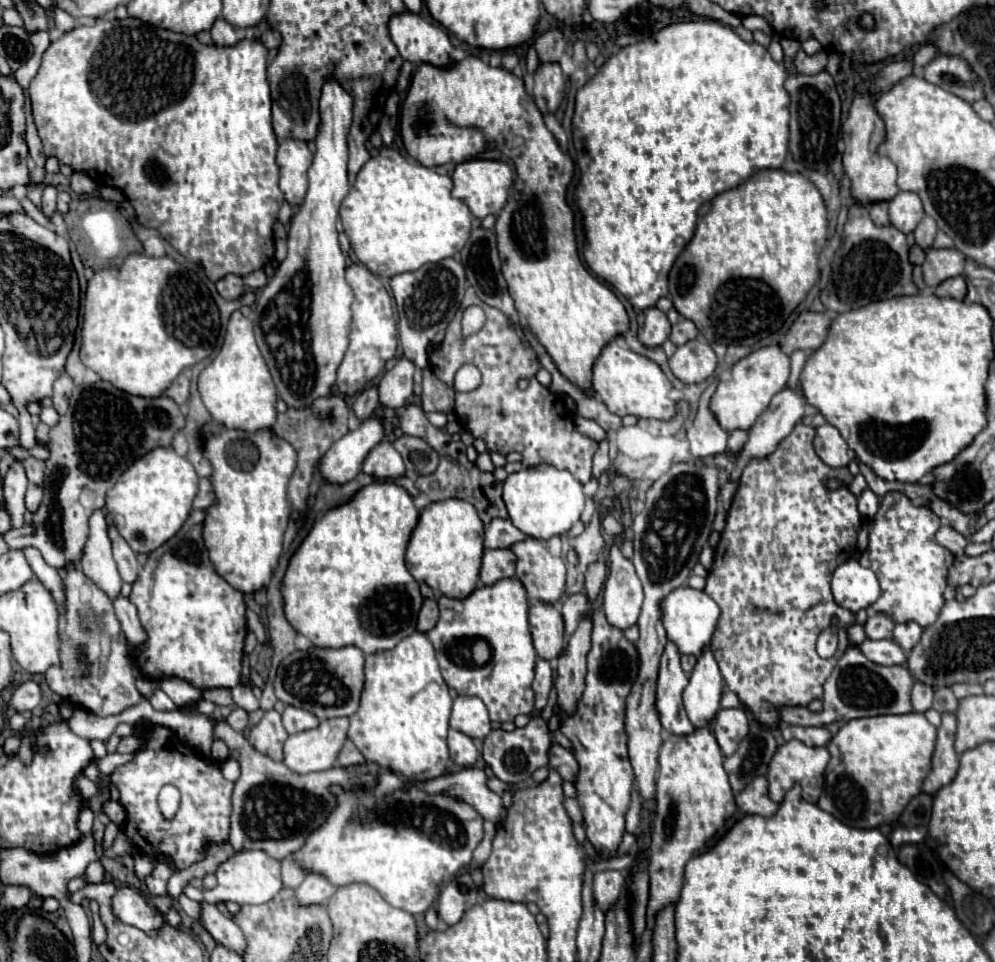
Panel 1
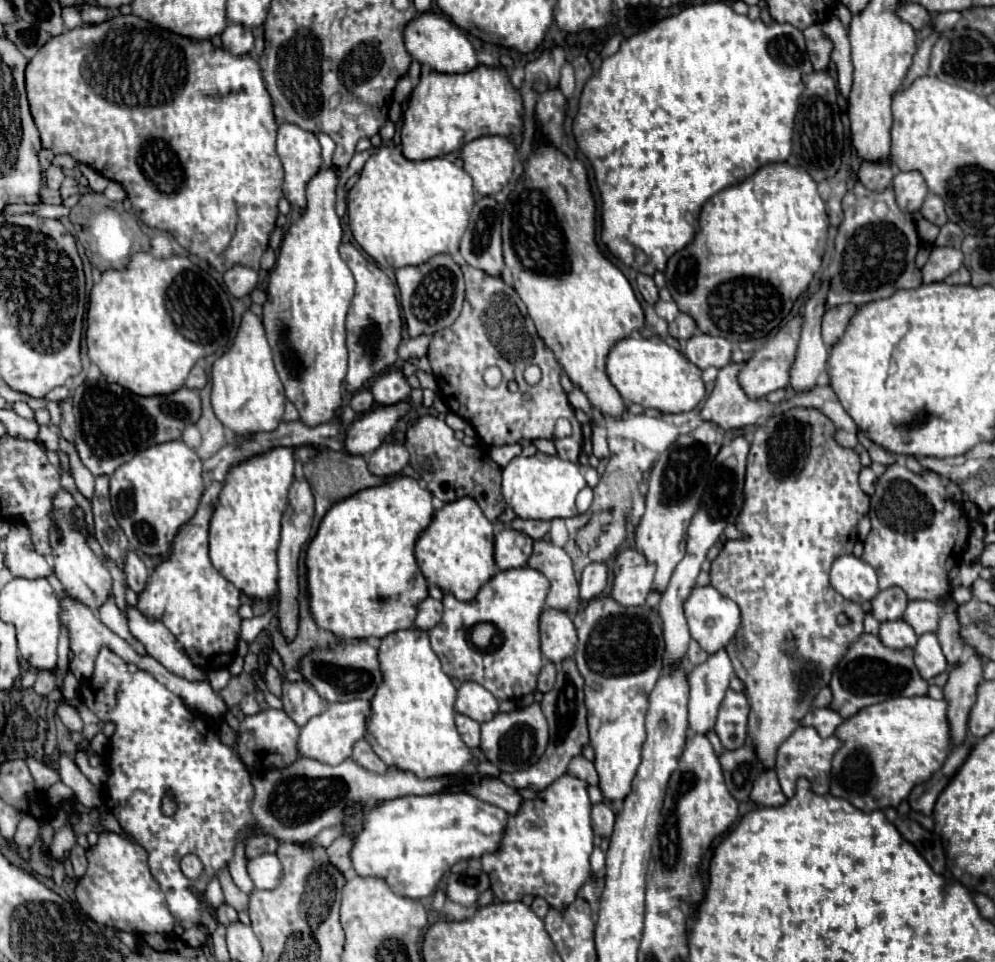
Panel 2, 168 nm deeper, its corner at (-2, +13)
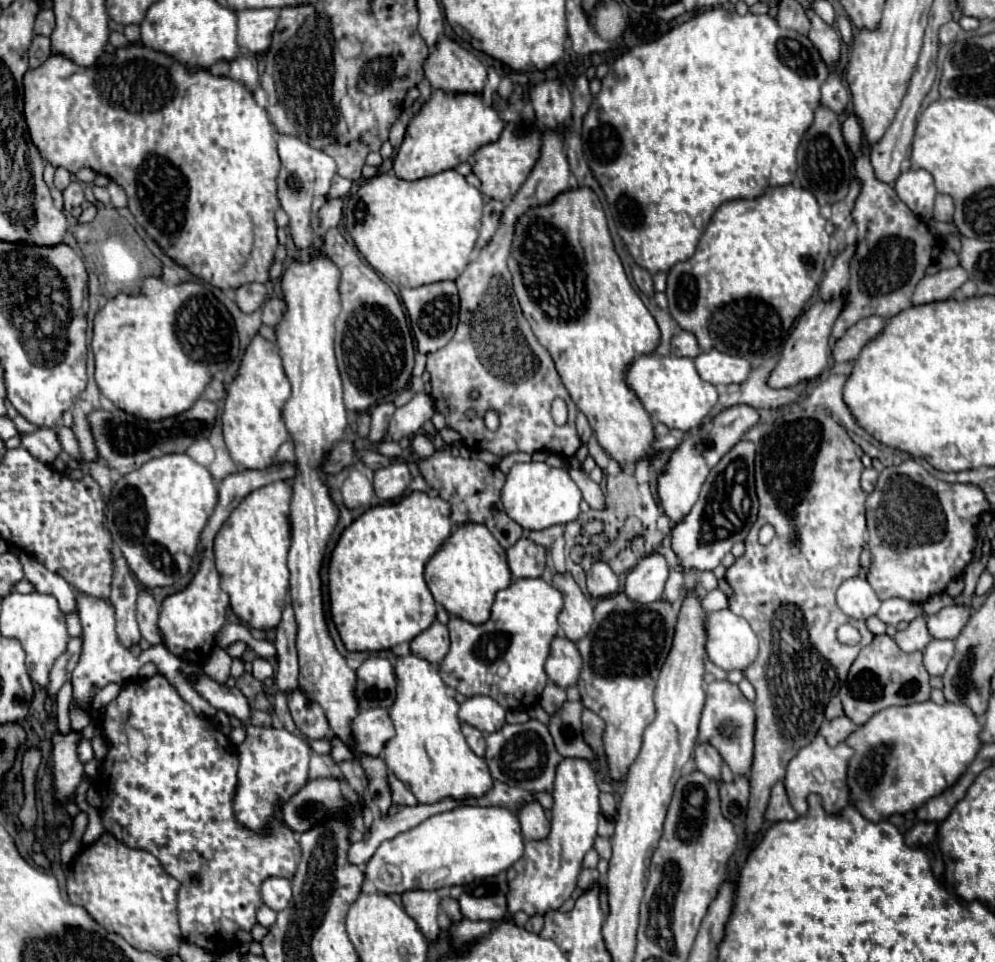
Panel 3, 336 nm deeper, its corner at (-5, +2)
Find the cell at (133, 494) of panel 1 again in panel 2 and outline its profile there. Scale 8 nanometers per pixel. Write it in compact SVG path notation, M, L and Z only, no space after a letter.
M177 439L153 445L123 463L111 475L111 505L115 519L123 527L129 545L135 551L165 555L177 529L193 517L203 489L199 455Z

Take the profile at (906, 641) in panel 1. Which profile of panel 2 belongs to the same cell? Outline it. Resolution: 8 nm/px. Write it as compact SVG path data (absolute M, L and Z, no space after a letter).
M911 601L903 619L915 629L919 637L925 633L935 633L939 627L939 607L933 601Z

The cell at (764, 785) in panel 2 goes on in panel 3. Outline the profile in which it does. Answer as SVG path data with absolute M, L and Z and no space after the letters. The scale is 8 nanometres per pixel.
M778 782L772 788L772 798L770 798L770 804L768 804L768 810L766 810L766 820L780 822L780 820L796 820L796 818L798 818L798 814L790 806L790 800L786 796L784 784Z

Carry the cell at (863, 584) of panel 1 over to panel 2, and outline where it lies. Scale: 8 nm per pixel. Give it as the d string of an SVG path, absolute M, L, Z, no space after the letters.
M843 555L833 563L831 585L837 593L855 603L871 601L879 593L877 571L855 555Z

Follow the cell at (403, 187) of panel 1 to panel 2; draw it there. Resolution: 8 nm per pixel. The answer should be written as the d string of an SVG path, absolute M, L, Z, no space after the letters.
M381 145L375 155L369 157L363 171L359 173L359 181L347 195L347 215L351 233L355 241L363 247L363 251L369 253L369 257L373 257L381 269L421 265L437 253L457 253L473 205L473 179L461 167L443 157L411 161L399 149L387 145Z

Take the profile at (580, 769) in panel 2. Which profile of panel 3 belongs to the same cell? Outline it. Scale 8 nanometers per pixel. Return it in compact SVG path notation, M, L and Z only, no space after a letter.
M600 794L600 806L604 814L616 818L616 800L612 794Z

